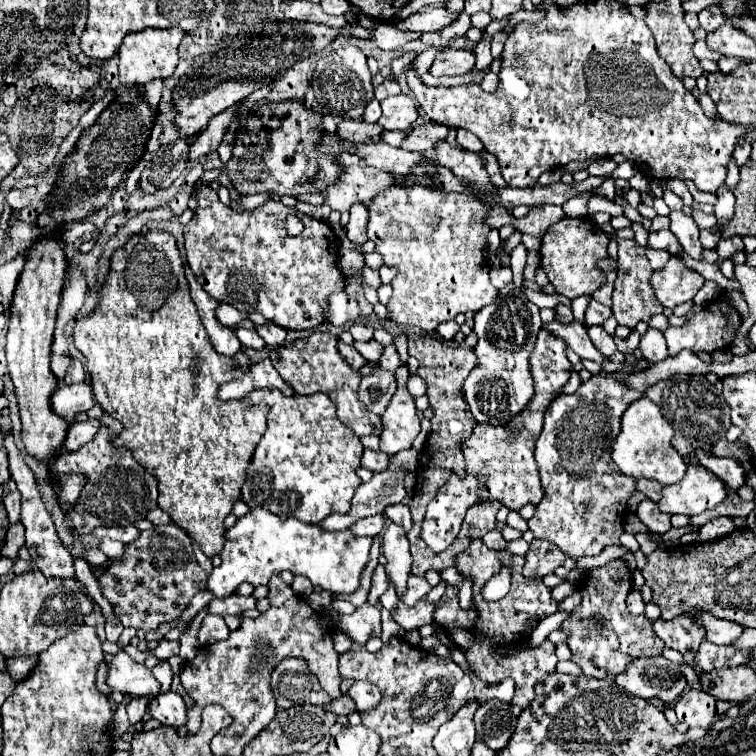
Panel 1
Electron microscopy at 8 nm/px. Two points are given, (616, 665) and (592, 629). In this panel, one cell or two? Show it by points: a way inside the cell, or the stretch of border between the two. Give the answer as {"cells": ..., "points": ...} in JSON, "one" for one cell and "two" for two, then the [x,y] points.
{"cells":"one","points":[[604,648]]}

